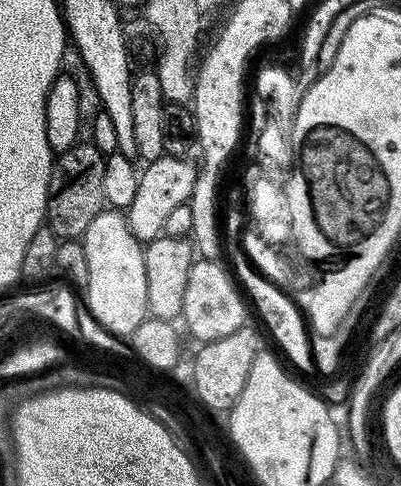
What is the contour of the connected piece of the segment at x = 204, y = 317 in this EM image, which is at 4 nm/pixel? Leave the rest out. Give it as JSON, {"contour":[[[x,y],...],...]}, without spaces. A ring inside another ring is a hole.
{"contour":[[[218,260],[194,261],[188,272],[188,284],[184,284],[184,304],[180,318],[181,321],[186,321],[191,336],[198,344],[220,340],[224,336],[232,336],[232,332],[236,332],[248,322],[248,318],[246,318],[247,303],[236,285],[231,271],[227,267],[225,270],[220,263],[221,261]]]}

